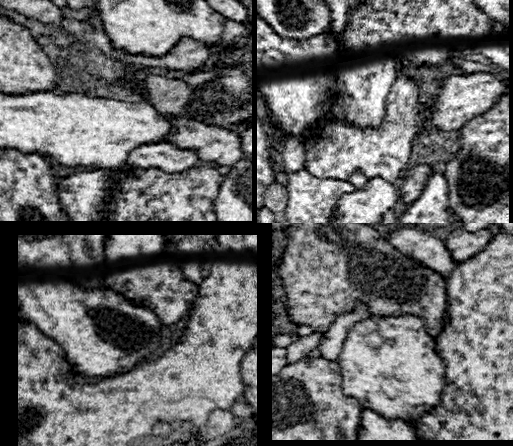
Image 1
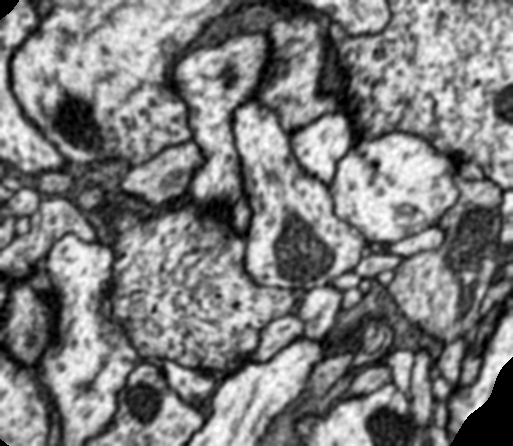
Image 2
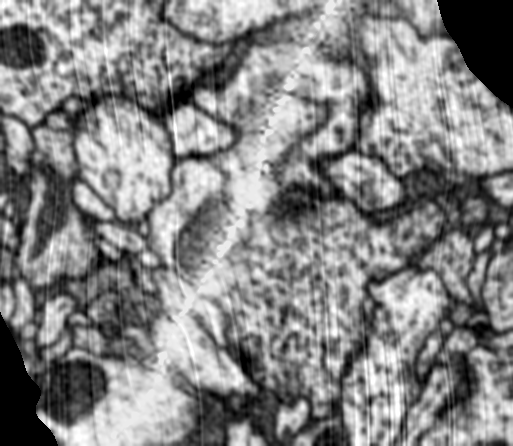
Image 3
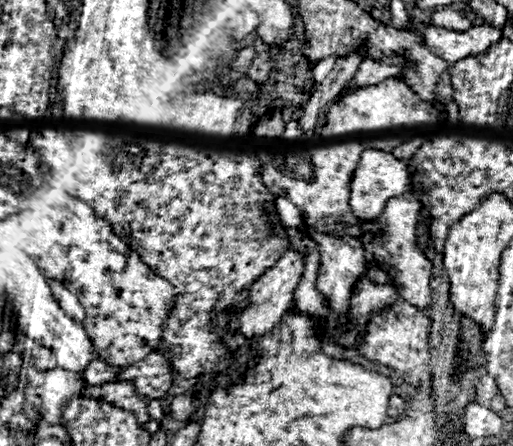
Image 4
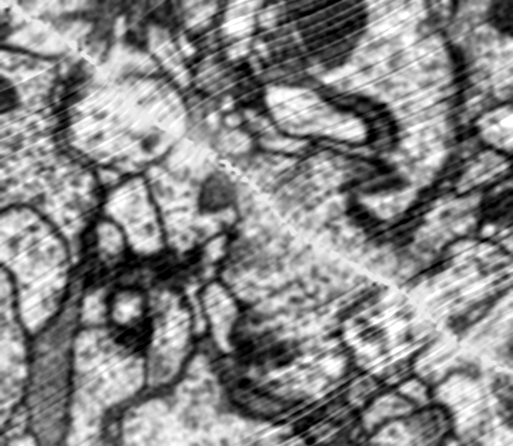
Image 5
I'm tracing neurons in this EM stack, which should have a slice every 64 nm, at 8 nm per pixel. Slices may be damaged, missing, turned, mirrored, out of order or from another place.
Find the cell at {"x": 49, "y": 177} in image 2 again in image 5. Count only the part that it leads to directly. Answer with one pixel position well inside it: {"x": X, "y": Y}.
{"x": 323, "y": 433}

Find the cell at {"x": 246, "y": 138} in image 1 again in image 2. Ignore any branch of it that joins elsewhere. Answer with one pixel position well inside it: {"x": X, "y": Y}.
{"x": 348, "y": 279}

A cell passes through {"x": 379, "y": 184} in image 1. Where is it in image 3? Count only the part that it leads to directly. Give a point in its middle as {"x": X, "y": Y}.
{"x": 484, "y": 238}

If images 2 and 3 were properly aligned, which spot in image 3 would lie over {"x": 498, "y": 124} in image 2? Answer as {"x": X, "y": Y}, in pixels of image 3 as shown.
{"x": 36, "y": 69}

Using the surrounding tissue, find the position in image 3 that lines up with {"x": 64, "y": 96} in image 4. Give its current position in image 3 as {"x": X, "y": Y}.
{"x": 197, "y": 440}

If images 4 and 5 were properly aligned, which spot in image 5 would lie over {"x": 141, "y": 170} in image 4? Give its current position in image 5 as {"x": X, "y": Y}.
{"x": 381, "y": 219}

